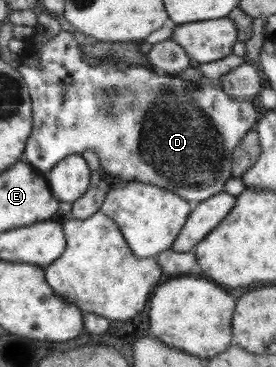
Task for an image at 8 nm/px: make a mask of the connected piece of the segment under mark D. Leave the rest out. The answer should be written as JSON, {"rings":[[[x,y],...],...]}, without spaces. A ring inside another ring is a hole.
{"rings":[[[38,27],[38,28],[37,28],[37,29],[36,29],[36,28],[35,28],[35,32],[34,32],[34,34],[32,34],[32,35],[31,35],[31,36],[30,36],[30,37],[28,37],[28,39],[27,39],[27,46],[28,46],[28,47],[29,47],[29,50],[28,50],[28,52],[27,52],[27,53],[26,53],[26,54],[24,54],[24,55],[22,55],[22,57],[21,57],[21,58],[23,58],[23,57],[24,57],[24,56],[25,56],[25,55],[30,55],[30,54],[32,54],[32,53],[34,53],[34,54],[36,54],[36,55],[37,55],[37,56],[38,56],[38,63],[40,63],[40,66],[39,66],[39,67],[29,67],[29,66],[28,66],[28,65],[26,65],[26,64],[23,64],[23,63],[22,63],[22,64],[21,64],[21,65],[20,65],[20,66],[19,66],[19,67],[18,67],[18,71],[21,71],[21,74],[22,74],[22,77],[23,77],[23,78],[24,78],[24,79],[25,79],[25,82],[26,82],[26,85],[28,85],[28,89],[30,89],[30,97],[31,97],[31,100],[32,100],[32,111],[33,111],[33,119],[32,119],[32,132],[31,132],[31,134],[30,134],[30,137],[28,137],[28,139],[27,139],[27,140],[26,140],[26,143],[25,143],[25,150],[24,150],[24,161],[26,161],[26,162],[28,162],[28,163],[30,163],[30,165],[33,165],[33,166],[34,166],[34,167],[37,167],[37,168],[38,168],[38,169],[39,169],[39,170],[40,170],[40,171],[43,171],[43,172],[44,172],[44,173],[48,173],[48,172],[49,172],[49,171],[50,171],[50,170],[52,170],[52,169],[53,169],[53,167],[54,167],[54,166],[56,166],[56,165],[57,165],[57,163],[58,163],[58,162],[61,162],[61,161],[62,161],[62,159],[64,159],[64,158],[68,158],[68,157],[69,157],[69,155],[72,155],[72,154],[82,154],[82,152],[83,152],[83,151],[86,151],[86,149],[91,149],[91,150],[92,150],[92,151],[94,151],[94,153],[96,153],[96,155],[98,155],[98,157],[99,157],[99,161],[100,161],[100,163],[101,163],[101,168],[100,168],[100,169],[102,169],[102,170],[101,170],[101,171],[102,171],[102,172],[103,172],[103,173],[106,173],[106,174],[107,174],[107,175],[110,175],[110,177],[113,177],[113,179],[114,179],[114,181],[115,181],[115,183],[114,183],[114,184],[113,184],[113,186],[112,186],[112,187],[111,187],[111,188],[110,188],[110,190],[109,190],[109,192],[108,192],[108,193],[107,193],[107,194],[106,194],[106,197],[105,197],[105,200],[104,200],[104,201],[103,201],[103,204],[102,204],[102,205],[101,205],[101,212],[102,212],[102,213],[105,213],[105,214],[106,214],[106,215],[107,215],[107,216],[110,216],[110,219],[113,219],[113,220],[114,220],[114,221],[115,221],[115,222],[116,222],[116,225],[117,225],[117,226],[118,226],[118,227],[119,227],[119,228],[120,228],[120,231],[121,231],[121,232],[122,232],[122,235],[123,235],[123,236],[124,236],[124,239],[125,239],[125,240],[126,240],[126,243],[127,243],[127,244],[128,244],[128,245],[129,245],[129,246],[130,246],[130,249],[131,249],[131,250],[132,250],[132,253],[133,253],[133,254],[134,254],[134,255],[135,255],[135,256],[136,256],[136,257],[138,257],[138,258],[144,258],[144,257],[153,257],[153,256],[155,256],[155,255],[156,255],[156,254],[157,254],[157,253],[160,253],[160,252],[162,252],[162,251],[166,251],[166,250],[167,250],[167,249],[171,249],[171,247],[172,247],[172,244],[173,244],[173,243],[174,243],[174,240],[175,240],[175,239],[176,239],[176,238],[177,238],[177,237],[178,237],[178,234],[179,234],[179,233],[180,233],[180,230],[181,230],[181,229],[182,229],[182,227],[184,227],[184,224],[185,224],[185,223],[186,223],[186,220],[187,220],[187,219],[188,219],[188,216],[189,216],[189,215],[190,215],[190,212],[191,212],[191,211],[192,211],[192,210],[193,210],[193,208],[194,208],[194,207],[196,207],[196,206],[197,206],[197,205],[198,205],[198,204],[199,204],[199,203],[200,203],[200,202],[201,202],[201,201],[204,201],[204,200],[205,200],[205,199],[208,199],[208,198],[210,198],[210,197],[212,197],[212,195],[216,195],[216,194],[217,194],[217,193],[220,193],[220,192],[222,192],[222,191],[224,191],[224,190],[223,190],[223,189],[224,189],[224,184],[225,184],[225,183],[226,183],[226,181],[228,181],[228,179],[230,179],[230,178],[232,178],[232,177],[233,177],[233,175],[232,175],[232,172],[231,172],[231,169],[232,169],[232,151],[234,151],[234,148],[235,148],[235,147],[236,147],[236,146],[237,146],[237,145],[238,145],[238,144],[239,144],[239,143],[240,143],[240,140],[241,140],[241,139],[242,139],[242,138],[243,138],[243,137],[244,137],[244,136],[245,136],[245,135],[246,135],[246,134],[247,134],[247,133],[248,133],[248,132],[250,132],[250,131],[251,131],[251,130],[253,130],[253,129],[254,129],[254,128],[255,128],[255,126],[256,126],[256,125],[257,125],[257,122],[258,122],[258,121],[259,121],[259,118],[260,118],[260,113],[259,113],[259,111],[258,111],[258,107],[257,107],[257,106],[256,106],[256,105],[255,105],[255,102],[254,102],[254,100],[253,100],[253,99],[250,99],[250,100],[242,100],[242,99],[238,99],[238,98],[233,98],[233,97],[230,97],[230,96],[229,96],[229,95],[226,95],[226,94],[225,94],[225,93],[224,93],[224,92],[223,92],[223,90],[222,90],[222,89],[221,89],[221,86],[220,86],[220,85],[219,85],[219,84],[218,84],[218,82],[217,82],[217,80],[213,80],[213,79],[210,79],[210,78],[206,78],[206,77],[202,77],[202,78],[201,78],[201,79],[199,79],[199,80],[198,80],[198,81],[194,81],[194,82],[192,82],[192,81],[189,81],[189,80],[185,80],[185,79],[184,79],[184,78],[179,78],[179,77],[178,77],[178,76],[174,76],[174,75],[170,75],[170,74],[167,74],[167,73],[166,73],[166,72],[164,72],[164,71],[159,71],[159,70],[151,70],[151,69],[150,69],[150,68],[147,68],[147,67],[146,67],[146,66],[128,66],[128,65],[124,65],[124,66],[120,66],[120,65],[119,65],[119,62],[118,62],[118,61],[116,61],[116,59],[110,59],[110,57],[107,57],[107,58],[106,58],[106,59],[104,59],[104,60],[103,60],[103,59],[100,59],[100,61],[94,61],[94,62],[90,62],[90,57],[88,57],[88,55],[84,55],[84,53],[82,53],[82,50],[81,50],[81,47],[80,47],[80,46],[79,46],[79,43],[78,43],[78,42],[77,42],[77,41],[76,41],[76,40],[75,40],[75,37],[74,37],[74,35],[73,35],[73,33],[72,33],[72,32],[68,32],[68,31],[65,31],[65,30],[63,30],[63,29],[62,29],[62,30],[61,30],[61,32],[59,32],[59,33],[58,33],[58,34],[57,34],[57,35],[56,35],[56,36],[54,36],[54,37],[52,37],[52,38],[51,38],[51,39],[49,39],[49,40],[47,40],[47,41],[46,41],[46,42],[44,42],[44,43],[43,43],[43,44],[42,44],[42,45],[41,45],[41,46],[38,46],[38,48],[36,48],[36,45],[35,45],[35,42],[34,42],[34,35],[35,35],[35,34],[36,34],[36,33],[44,33],[44,32],[45,32],[45,31],[44,31],[44,29],[41,29],[41,28],[40,28],[40,27]]]}

